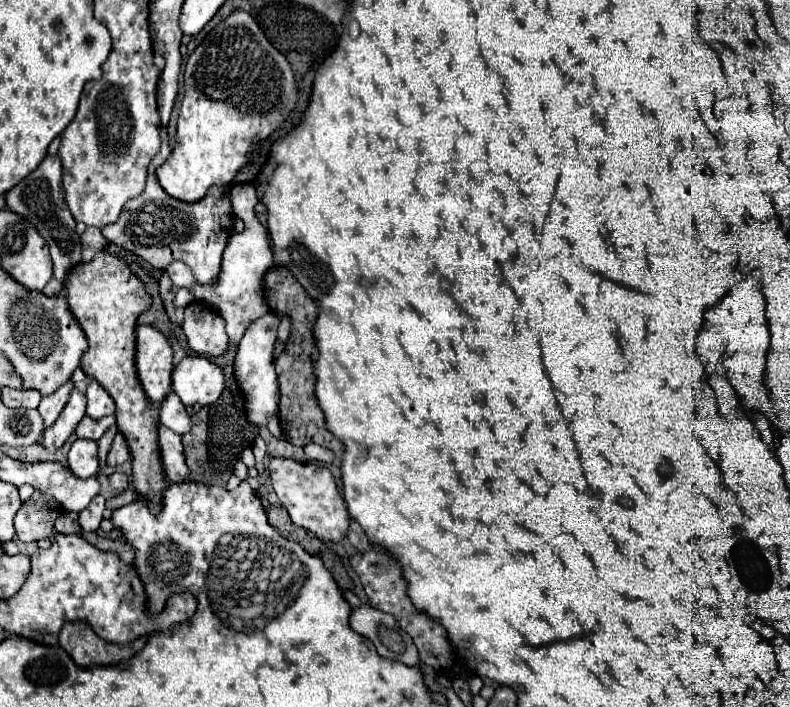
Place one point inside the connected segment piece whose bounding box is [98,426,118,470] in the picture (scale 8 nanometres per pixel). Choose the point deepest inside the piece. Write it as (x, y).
(104, 443)

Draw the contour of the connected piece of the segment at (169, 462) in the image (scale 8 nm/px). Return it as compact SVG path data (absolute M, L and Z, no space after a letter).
M160 426L160 448L162 448L162 466L166 470L166 476L170 484L174 482L188 482L190 470L184 460L184 446L182 438L168 430L166 426Z

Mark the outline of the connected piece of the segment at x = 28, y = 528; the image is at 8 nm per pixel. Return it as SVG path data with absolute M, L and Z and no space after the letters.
M34 492L30 500L26 500L22 504L22 508L18 510L16 518L14 518L14 526L16 526L16 534L22 542L36 542L42 538L48 538L54 534L54 520L60 516L60 504L50 498L48 494L42 492Z

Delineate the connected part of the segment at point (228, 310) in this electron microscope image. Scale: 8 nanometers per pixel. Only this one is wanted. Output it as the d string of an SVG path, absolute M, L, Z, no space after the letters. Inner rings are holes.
M254 184L232 186L230 188L230 200L232 200L234 214L244 222L244 230L240 234L232 234L228 240L228 246L224 250L224 258L222 258L222 270L220 270L218 284L216 286L196 284L194 276L190 274L190 270L184 262L172 262L166 268L166 274L170 276L170 280L178 288L190 288L190 292L194 294L196 300L206 302L210 308L218 310L226 320L226 332L228 332L230 342L238 344L242 334L246 332L246 328L256 318L270 312L270 306L268 306L266 296L264 296L264 276L266 276L266 270L270 270L274 266L274 258L272 258L272 244L270 244L268 228L258 220L258 216L254 212L254 206L258 202Z

